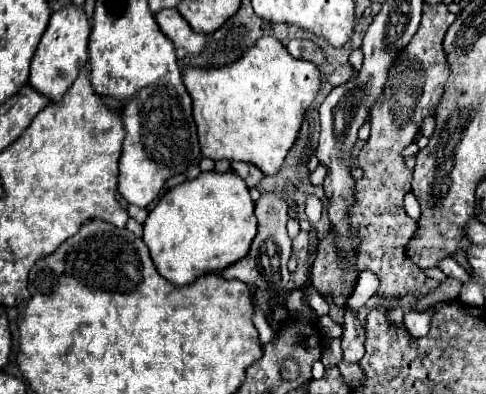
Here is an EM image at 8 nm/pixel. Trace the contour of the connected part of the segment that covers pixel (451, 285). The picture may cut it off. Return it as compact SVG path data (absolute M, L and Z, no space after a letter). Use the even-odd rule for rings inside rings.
M448 278L448 282L446 282L446 284L440 284L432 294L424 296L422 300L413 304L412 307L417 312L424 312L430 306L442 302L442 300L454 300L454 298L458 298L460 290L462 290L462 282L460 282L460 280L456 280L456 278Z

